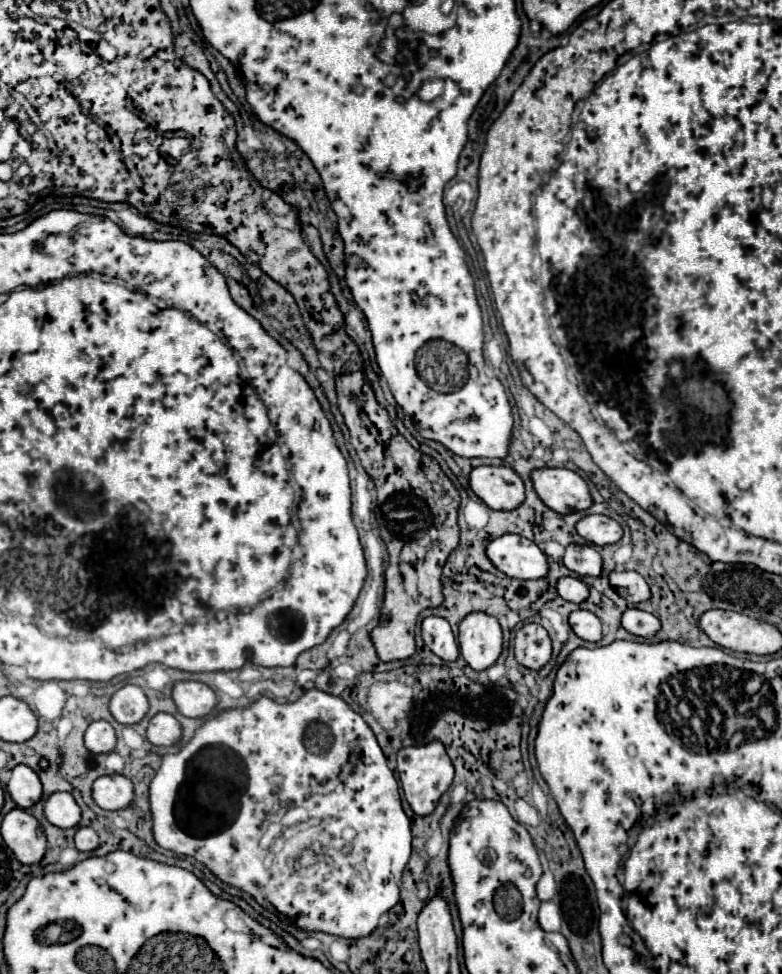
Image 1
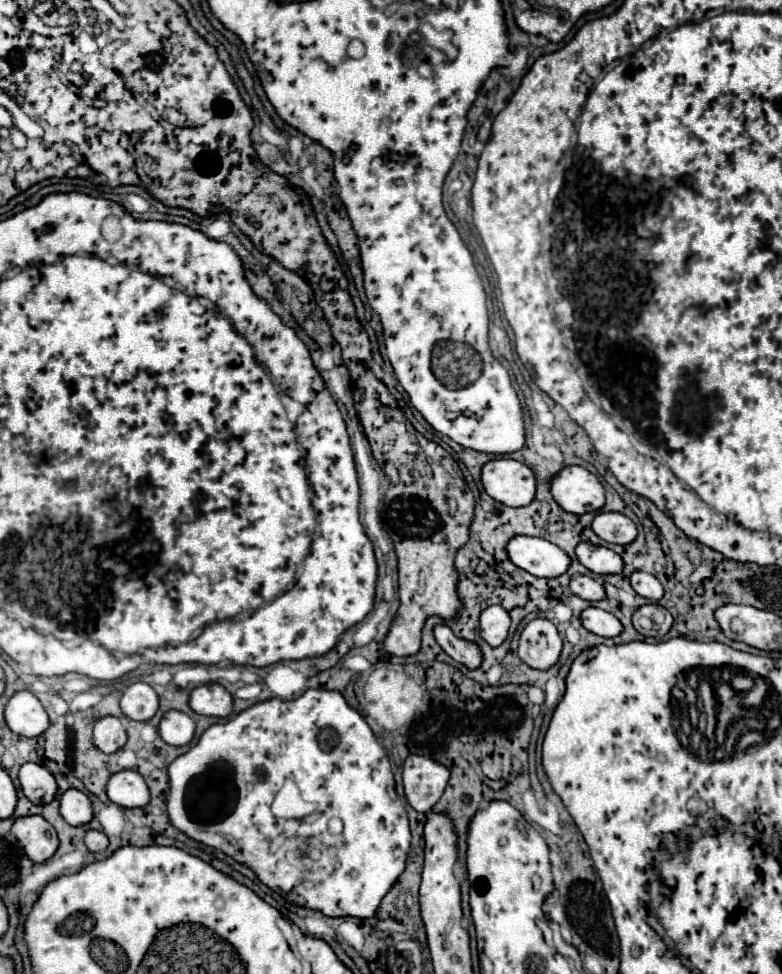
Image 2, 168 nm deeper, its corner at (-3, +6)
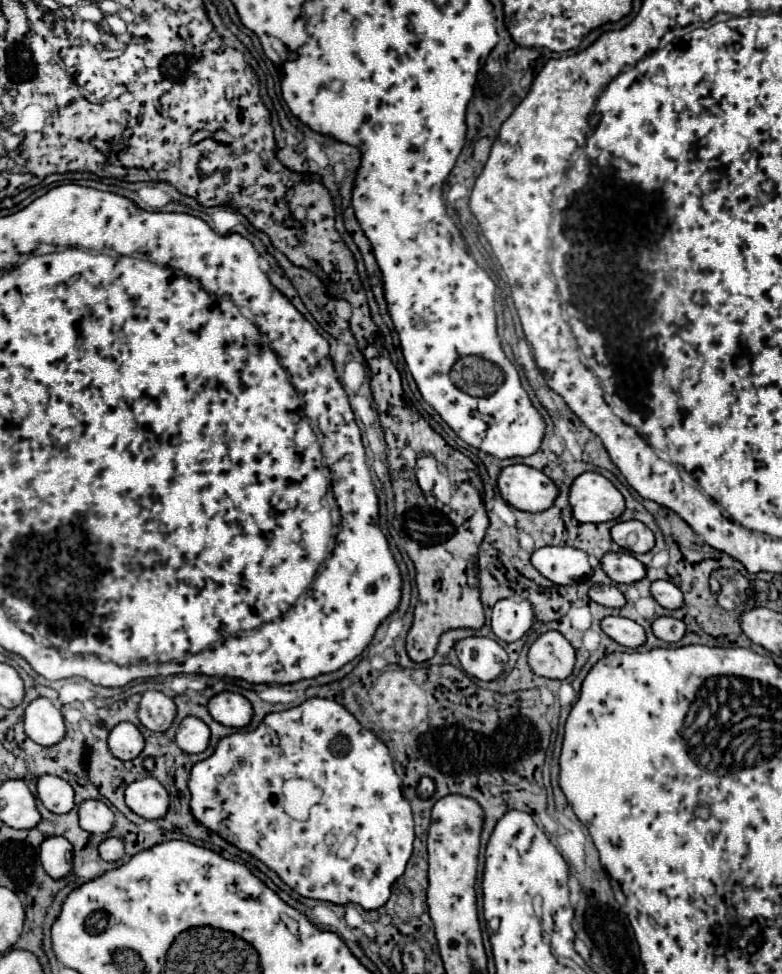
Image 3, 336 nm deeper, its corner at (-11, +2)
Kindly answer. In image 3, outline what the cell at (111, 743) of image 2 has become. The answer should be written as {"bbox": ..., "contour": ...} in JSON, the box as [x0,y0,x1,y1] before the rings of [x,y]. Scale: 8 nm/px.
{"bbox":[109,722,143,760],"contour":[[[131,722],[117,724],[109,734],[109,750],[119,760],[133,760],[143,750],[143,736]]]}

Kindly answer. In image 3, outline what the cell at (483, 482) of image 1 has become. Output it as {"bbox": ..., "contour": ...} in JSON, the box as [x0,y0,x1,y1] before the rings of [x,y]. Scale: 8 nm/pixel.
{"bbox":[497,464,559,512],"contour":[[[513,464],[501,470],[497,478],[501,498],[517,510],[541,512],[547,510],[559,494],[553,480],[541,470],[525,464]]]}

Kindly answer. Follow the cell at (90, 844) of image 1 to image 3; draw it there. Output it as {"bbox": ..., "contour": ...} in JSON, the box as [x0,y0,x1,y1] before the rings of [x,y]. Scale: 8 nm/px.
{"bbox":[99,838,125,862],"contour":[[[107,838],[107,840],[103,840],[103,842],[99,844],[99,854],[101,854],[101,858],[107,860],[107,862],[119,860],[119,858],[125,854],[125,850],[123,850],[123,840],[121,840],[121,838]]]}

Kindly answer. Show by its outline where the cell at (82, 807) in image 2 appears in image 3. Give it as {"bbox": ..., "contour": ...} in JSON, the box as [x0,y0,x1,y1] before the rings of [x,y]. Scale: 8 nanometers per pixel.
{"bbox":[79,800,113,834],"contour":[[[85,800],[79,806],[79,826],[91,834],[105,834],[113,826],[113,812],[101,800]]]}

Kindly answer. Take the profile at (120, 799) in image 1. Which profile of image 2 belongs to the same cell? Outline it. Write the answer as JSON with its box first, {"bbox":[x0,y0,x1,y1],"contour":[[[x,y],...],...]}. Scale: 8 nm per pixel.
{"bbox":[107,770,151,808],"contour":[[[135,770],[113,774],[107,784],[107,796],[121,808],[141,808],[143,804],[147,804],[147,800],[151,800],[147,782]]]}

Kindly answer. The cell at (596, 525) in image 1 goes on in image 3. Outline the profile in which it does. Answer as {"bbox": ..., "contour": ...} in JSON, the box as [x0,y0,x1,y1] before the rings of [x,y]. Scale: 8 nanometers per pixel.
{"bbox":[611,520,655,552],"contour":[[[629,520],[629,522],[617,522],[611,528],[611,538],[617,546],[629,550],[629,552],[649,552],[655,544],[653,532],[639,520]]]}

